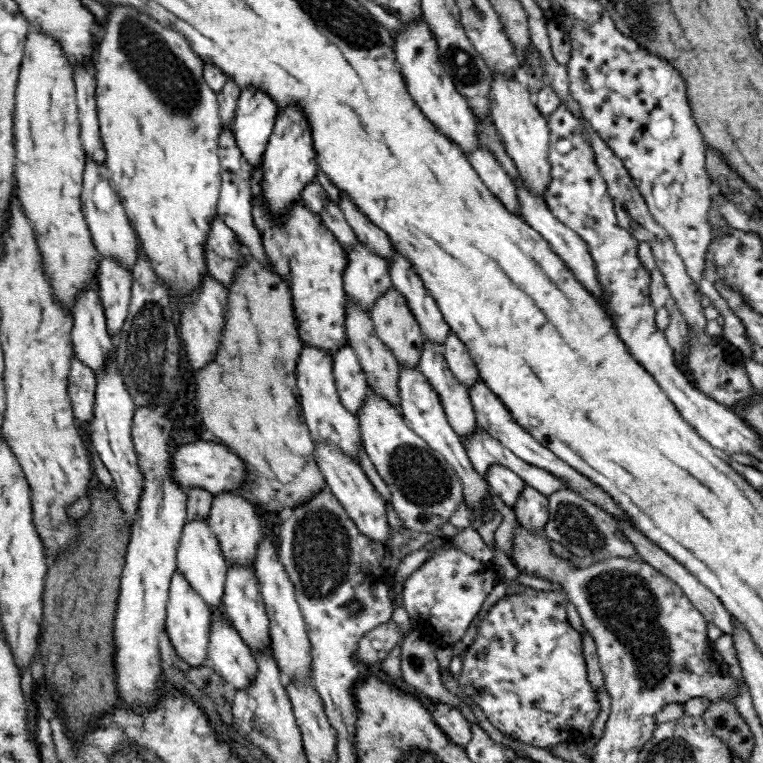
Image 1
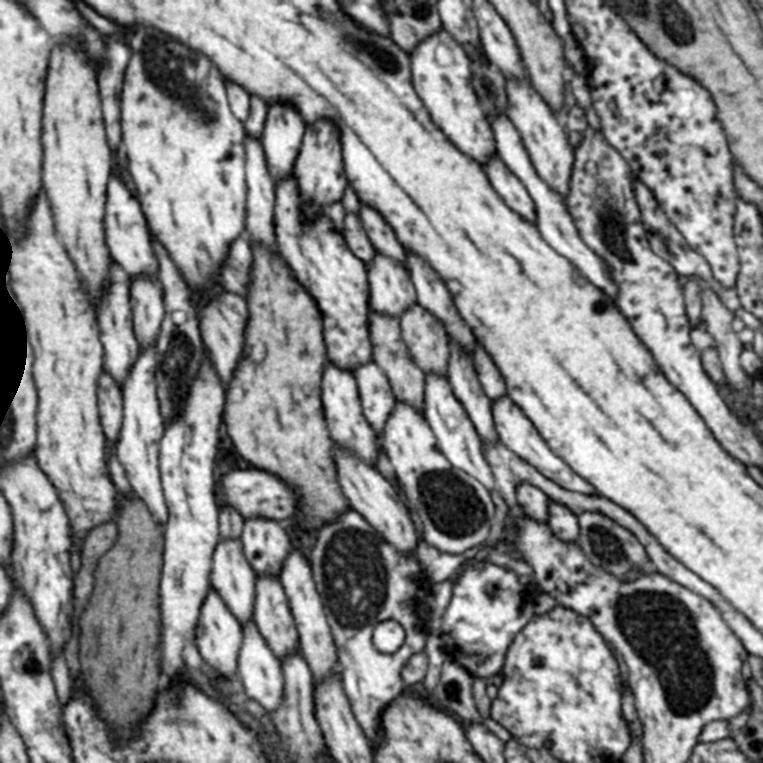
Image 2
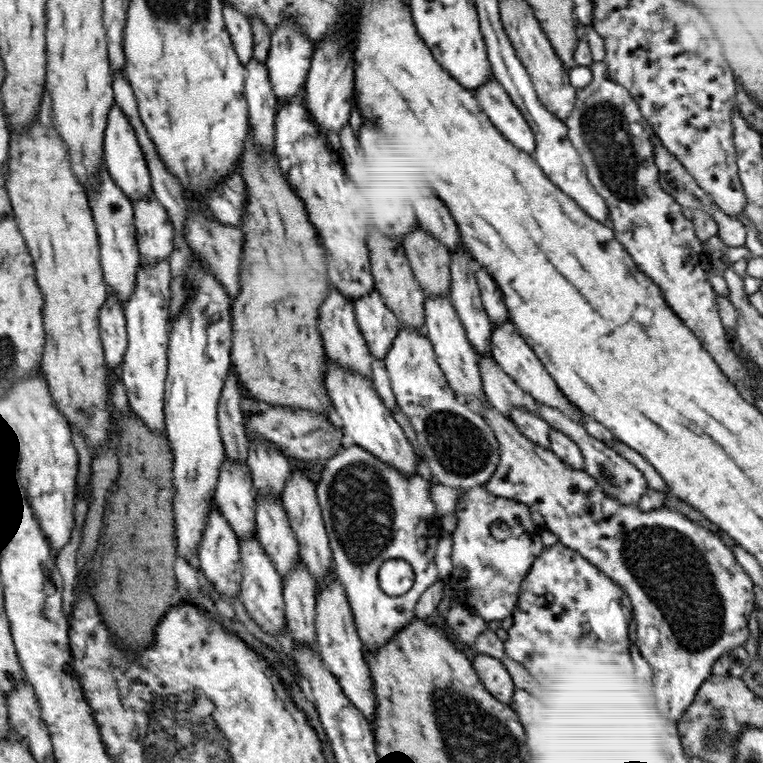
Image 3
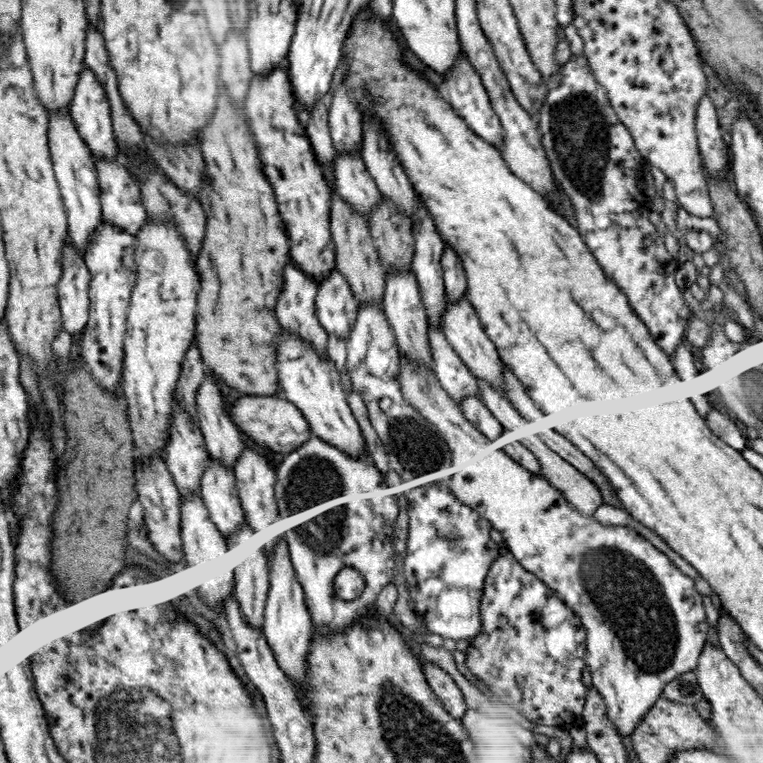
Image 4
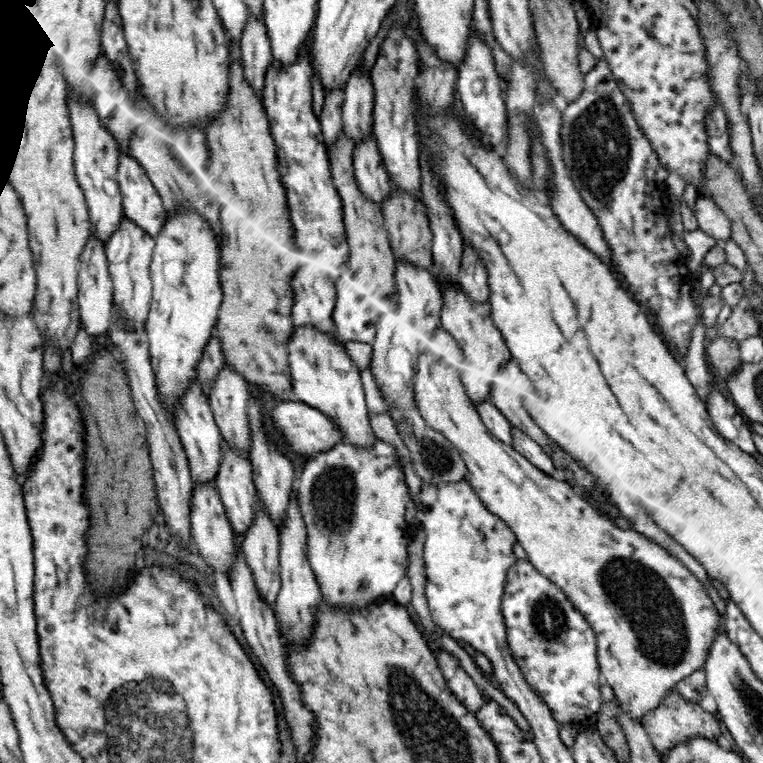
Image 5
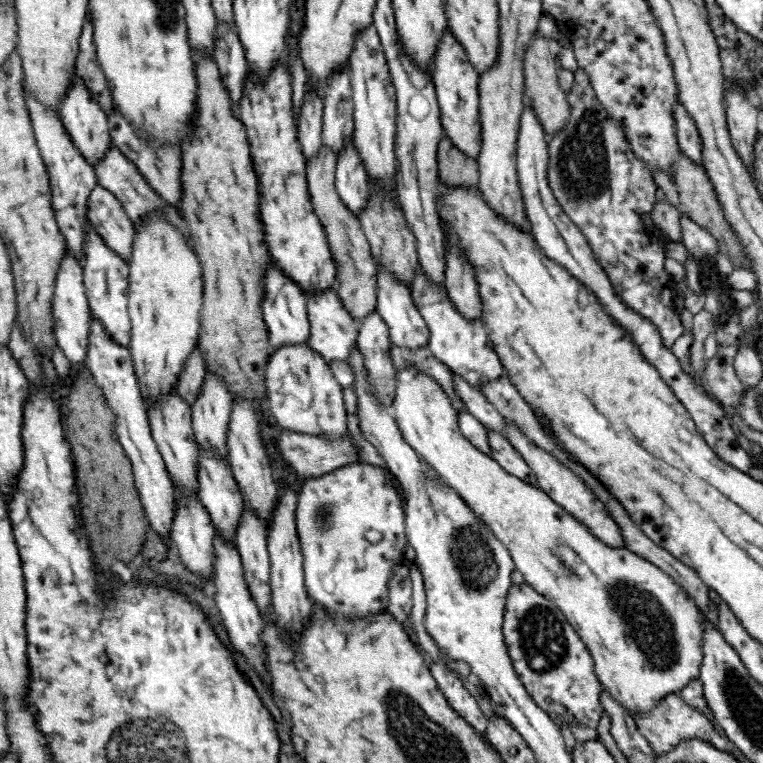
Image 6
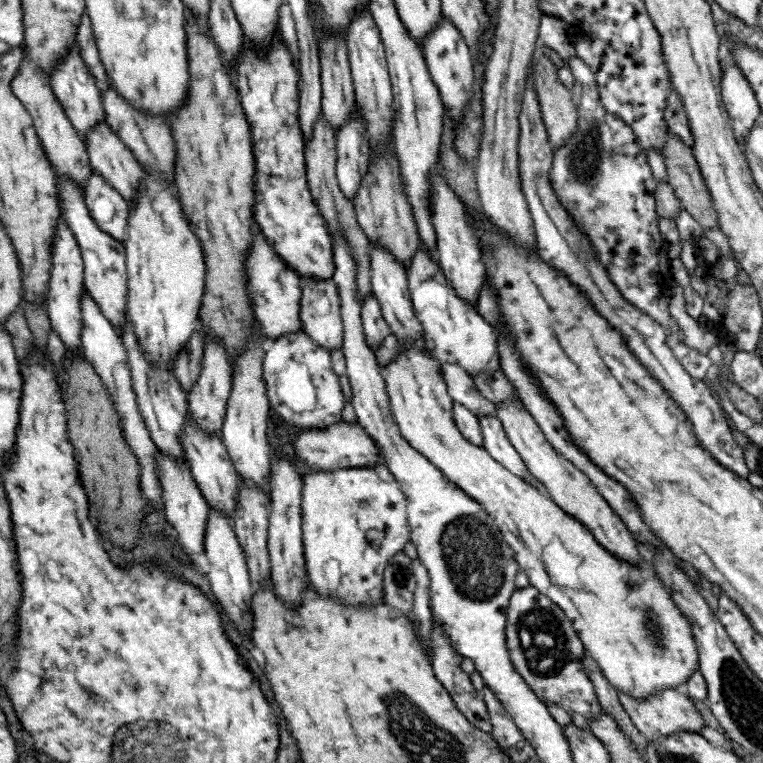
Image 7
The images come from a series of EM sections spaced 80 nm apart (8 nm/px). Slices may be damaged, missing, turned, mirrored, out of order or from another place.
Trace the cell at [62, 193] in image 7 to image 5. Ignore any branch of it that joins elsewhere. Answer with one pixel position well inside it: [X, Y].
[130, 253]

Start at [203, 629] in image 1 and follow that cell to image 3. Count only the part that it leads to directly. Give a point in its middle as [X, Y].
[220, 558]

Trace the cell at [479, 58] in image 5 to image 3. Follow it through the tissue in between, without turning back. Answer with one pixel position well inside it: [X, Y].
[505, 117]

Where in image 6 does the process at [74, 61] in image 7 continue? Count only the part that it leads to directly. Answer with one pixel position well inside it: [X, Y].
[89, 125]

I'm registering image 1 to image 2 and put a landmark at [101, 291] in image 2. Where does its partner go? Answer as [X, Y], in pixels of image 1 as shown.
[73, 259]

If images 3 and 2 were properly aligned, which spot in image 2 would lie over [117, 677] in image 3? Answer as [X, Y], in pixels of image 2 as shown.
[110, 736]

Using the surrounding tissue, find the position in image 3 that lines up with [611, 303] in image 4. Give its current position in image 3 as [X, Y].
[650, 300]

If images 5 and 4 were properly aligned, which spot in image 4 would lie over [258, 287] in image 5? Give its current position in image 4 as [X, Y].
[237, 279]

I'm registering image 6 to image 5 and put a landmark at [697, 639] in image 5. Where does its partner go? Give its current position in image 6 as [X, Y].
[693, 650]

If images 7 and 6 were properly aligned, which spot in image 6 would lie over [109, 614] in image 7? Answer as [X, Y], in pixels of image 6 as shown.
[109, 614]

